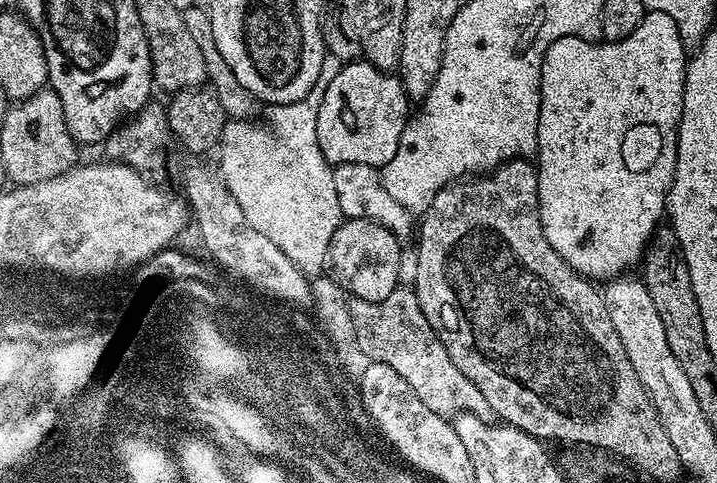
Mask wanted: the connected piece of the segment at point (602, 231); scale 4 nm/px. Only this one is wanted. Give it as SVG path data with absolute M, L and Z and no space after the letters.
M648 12L644 21L630 34L630 38L622 38L618 42L593 42L577 36L558 38L546 50L542 62L542 78L540 79L540 113L538 114L538 138L534 163L538 174L538 206L542 230L546 234L546 242L558 250L565 262L581 276L587 276L596 282L604 282L613 276L619 276L639 265L644 258L644 248L652 237L652 232L661 223L666 212L668 191L676 169L676 131L680 125L682 114L682 98L684 97L684 69L686 67L686 45L680 36L678 26L672 18L661 12Z

